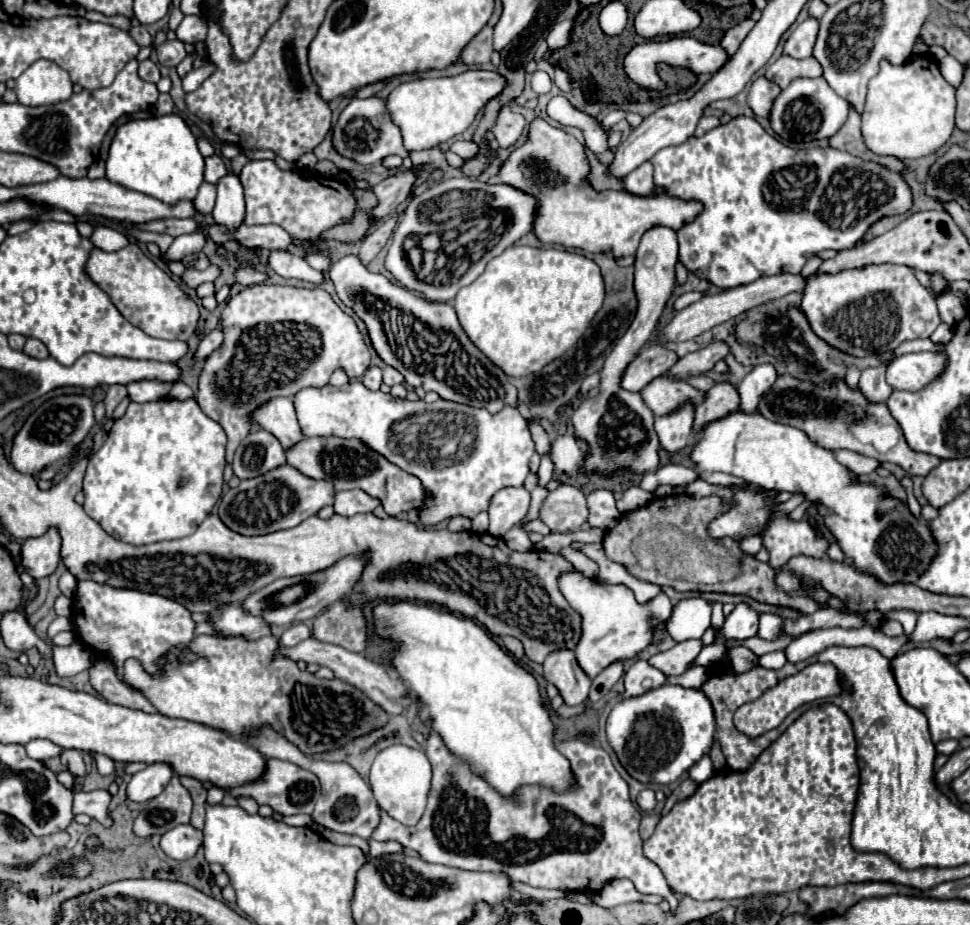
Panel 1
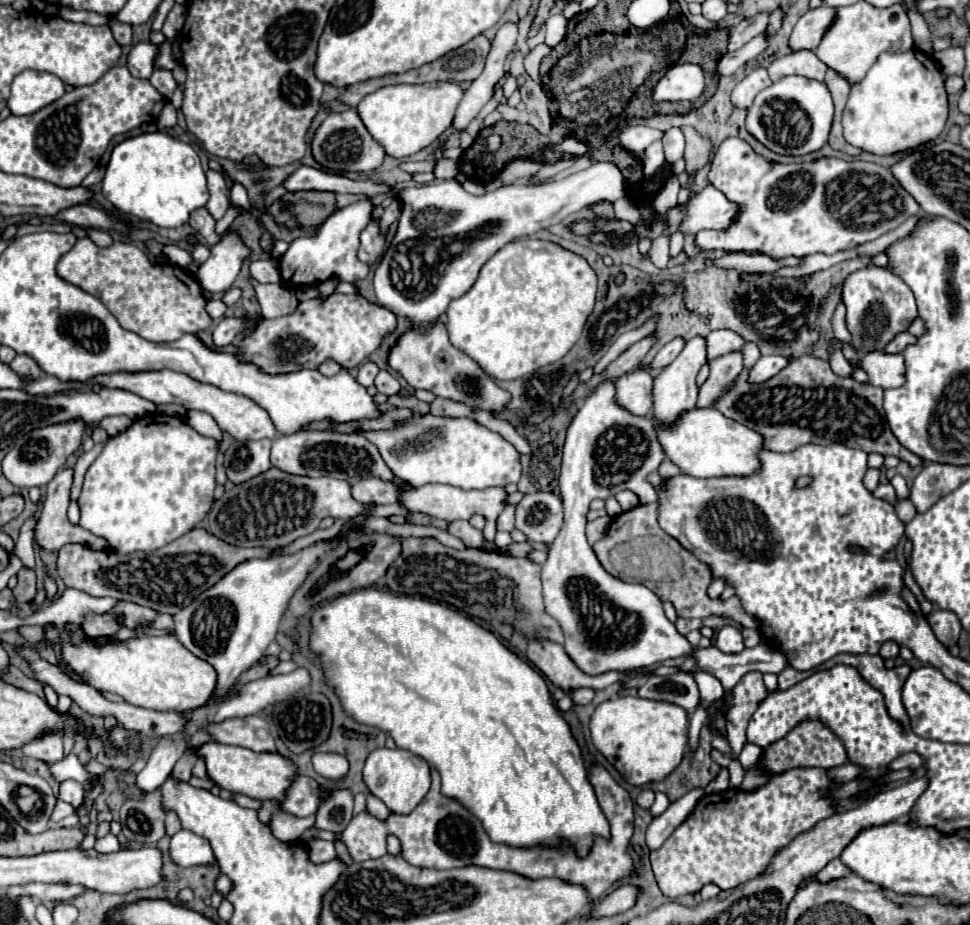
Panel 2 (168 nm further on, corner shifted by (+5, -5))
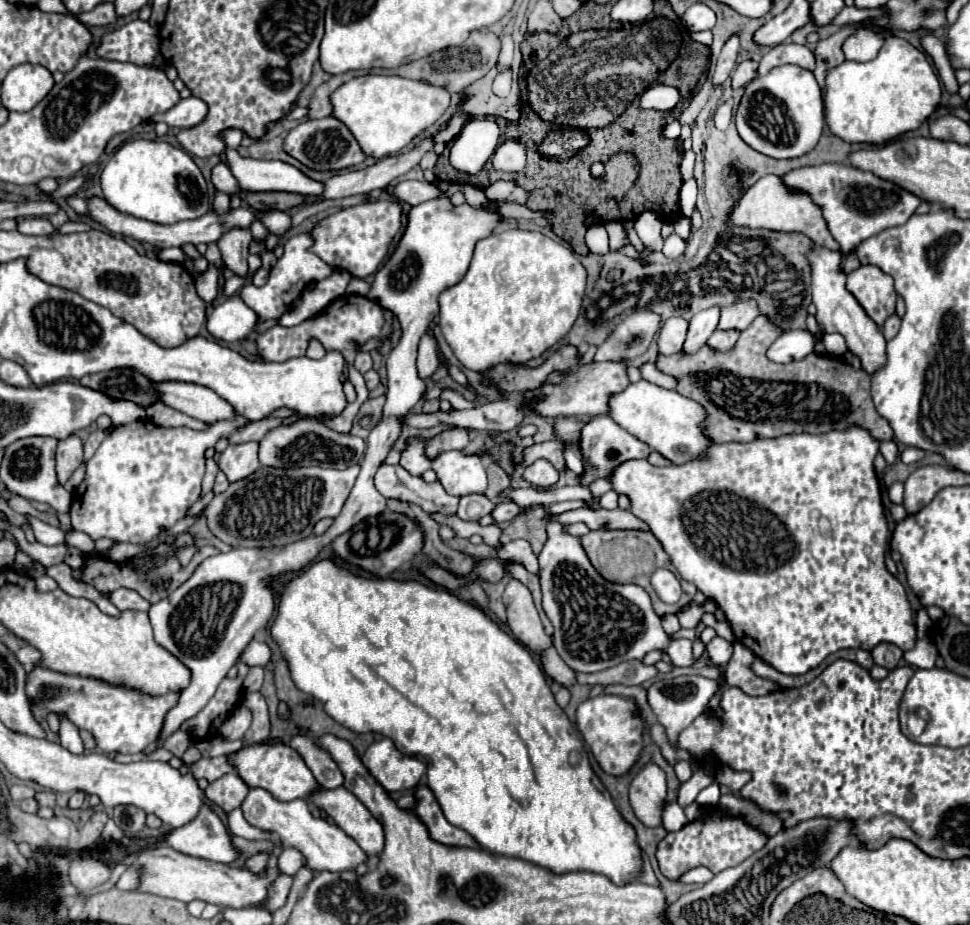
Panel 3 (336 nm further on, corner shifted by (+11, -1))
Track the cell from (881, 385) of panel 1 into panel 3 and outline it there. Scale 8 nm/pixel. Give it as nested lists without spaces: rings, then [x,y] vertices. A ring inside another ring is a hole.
[[[891,315],[887,321],[885,321],[885,325],[883,325],[883,335],[885,335],[885,339],[889,341],[889,339],[893,339],[895,335],[897,335],[897,331],[899,331],[899,325],[901,325],[901,319],[897,317],[897,315]]]

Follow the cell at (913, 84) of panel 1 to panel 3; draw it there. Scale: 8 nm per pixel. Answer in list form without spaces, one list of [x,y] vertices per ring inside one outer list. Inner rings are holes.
[[[887,37],[879,55],[867,63],[845,61],[839,67],[831,69],[827,75],[827,97],[825,97],[825,119],[831,133],[849,143],[867,143],[883,145],[907,131],[919,129],[929,115],[937,109],[941,101],[941,83],[929,65],[927,57],[915,49],[911,43],[899,37]]]

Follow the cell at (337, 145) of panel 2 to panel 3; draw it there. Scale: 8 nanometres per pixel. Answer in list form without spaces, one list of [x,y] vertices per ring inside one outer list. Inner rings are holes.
[[[325,117],[325,119],[309,119],[301,121],[295,129],[289,131],[285,137],[285,151],[293,155],[297,161],[303,165],[317,169],[317,171],[337,171],[337,169],[347,169],[353,165],[361,165],[365,161],[365,153],[361,151],[357,139],[353,133],[345,127],[335,117]]]

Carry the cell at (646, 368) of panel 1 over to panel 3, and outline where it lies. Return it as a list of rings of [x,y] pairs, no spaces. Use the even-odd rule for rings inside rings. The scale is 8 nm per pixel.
[[[671,317],[663,323],[661,335],[657,337],[659,355],[675,355],[681,351],[681,345],[685,341],[687,333],[687,321],[681,317]]]

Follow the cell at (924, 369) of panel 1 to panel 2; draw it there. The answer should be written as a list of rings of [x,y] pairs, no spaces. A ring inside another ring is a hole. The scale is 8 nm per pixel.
[[[871,351],[861,359],[863,371],[869,375],[869,385],[891,389],[903,383],[903,355],[893,355],[885,351]]]

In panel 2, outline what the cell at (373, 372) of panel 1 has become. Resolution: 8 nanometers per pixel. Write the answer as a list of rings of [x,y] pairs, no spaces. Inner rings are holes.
[[[365,361],[363,365],[359,365],[357,381],[359,381],[363,387],[371,387],[371,385],[373,385],[373,379],[375,379],[377,373],[379,373],[379,367],[377,367],[373,361]]]

